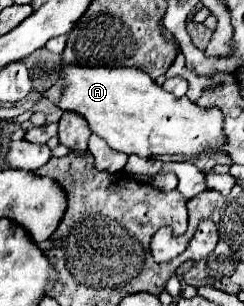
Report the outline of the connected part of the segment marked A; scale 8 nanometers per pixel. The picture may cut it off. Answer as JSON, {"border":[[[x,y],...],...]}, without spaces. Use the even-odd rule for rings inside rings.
{"border":[[[61,64],[55,68],[55,72],[63,80],[61,98],[55,106],[63,112],[75,112],[83,116],[91,132],[101,136],[113,150],[143,158],[159,154],[223,152],[225,136],[221,110],[199,108],[187,96],[175,100],[173,94],[157,86],[143,70]]]}

